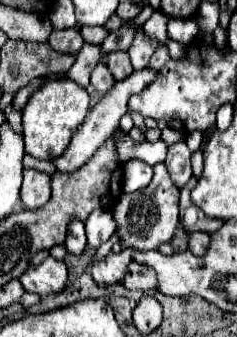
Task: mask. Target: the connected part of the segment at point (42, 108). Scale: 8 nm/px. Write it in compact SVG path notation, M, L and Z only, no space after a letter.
M51 80L47 82L23 110L23 140L25 152L39 158L39 160L53 160L67 150L71 136L79 130L79 124L87 118L89 112L89 94L85 88L75 84L73 80Z

